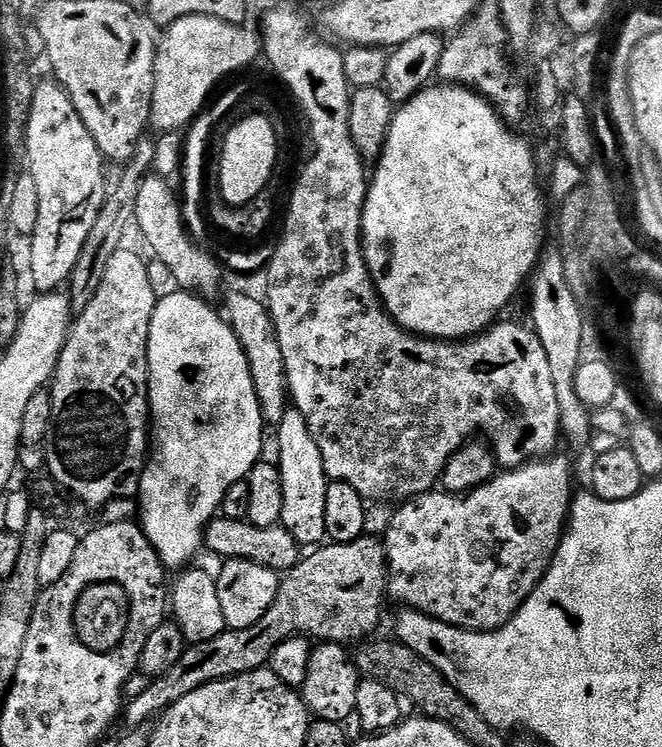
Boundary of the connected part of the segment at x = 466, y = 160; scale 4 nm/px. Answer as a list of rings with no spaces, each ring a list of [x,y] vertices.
[[[436,82],[431,86],[424,88],[422,91],[417,93],[416,96],[410,98],[406,103],[399,105],[393,111],[392,114],[392,125],[388,131],[388,137],[384,143],[384,149],[380,155],[379,160],[375,161],[374,168],[376,173],[371,173],[370,183],[368,185],[368,197],[364,203],[364,217],[362,218],[362,239],[364,242],[364,257],[368,263],[368,269],[372,275],[372,280],[376,283],[376,289],[380,295],[380,301],[383,302],[385,310],[392,315],[393,320],[396,321],[400,327],[406,329],[417,336],[425,338],[431,338],[434,340],[462,340],[470,336],[477,335],[484,331],[485,328],[491,328],[493,324],[497,323],[500,311],[507,306],[512,300],[512,295],[520,288],[520,283],[527,281],[529,277],[535,273],[541,259],[542,253],[545,251],[546,245],[544,245],[544,227],[548,224],[548,208],[544,205],[544,194],[546,198],[546,192],[540,189],[541,177],[536,171],[536,153],[533,145],[528,145],[522,137],[519,136],[519,131],[513,130],[509,125],[504,123],[503,118],[500,117],[499,112],[484,99],[483,96],[478,92],[472,91],[470,88],[463,87],[459,84],[449,84],[447,82]]]

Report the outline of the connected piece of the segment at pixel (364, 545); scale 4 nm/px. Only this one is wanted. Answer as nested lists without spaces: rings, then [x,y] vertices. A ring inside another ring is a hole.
[[[365,534],[354,542],[328,542],[309,552],[312,553],[309,556],[307,553],[289,572],[283,573],[274,606],[270,606],[254,626],[228,628],[214,638],[189,643],[182,658],[178,658],[164,676],[155,677],[133,700],[131,697],[123,705],[123,723],[128,723],[129,729],[151,725],[167,708],[174,706],[174,702],[186,698],[186,694],[194,694],[198,686],[265,667],[278,645],[297,634],[342,645],[347,645],[348,640],[360,642],[371,637],[380,624],[380,611],[388,590],[385,541]]]

